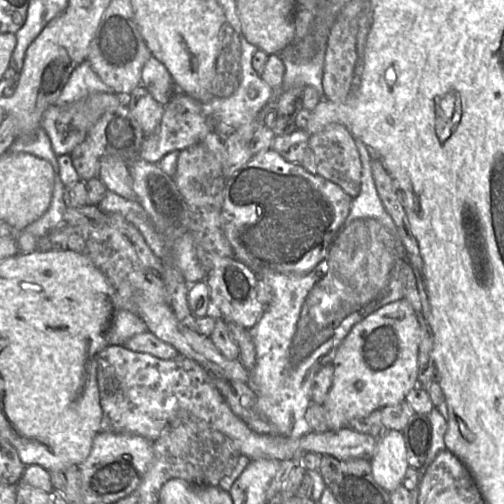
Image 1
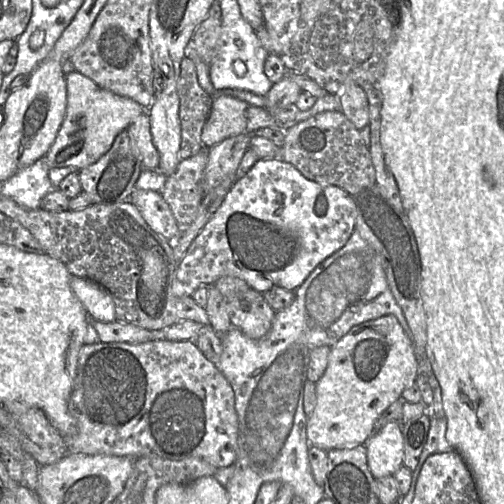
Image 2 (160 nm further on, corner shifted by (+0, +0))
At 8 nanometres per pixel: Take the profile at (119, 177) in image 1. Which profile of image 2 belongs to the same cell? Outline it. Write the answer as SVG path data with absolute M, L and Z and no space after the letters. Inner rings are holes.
M135 189L131 194L131 199L132 204L156 233L168 241L180 236L176 219L161 193Z

